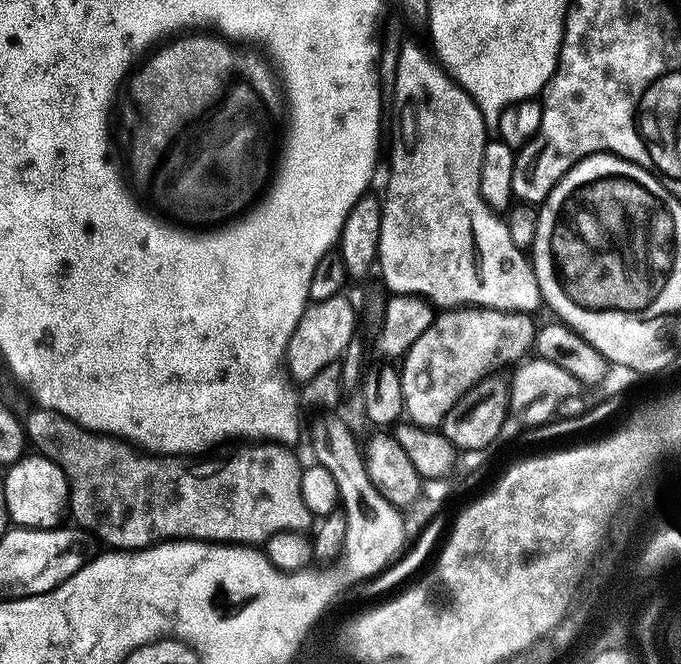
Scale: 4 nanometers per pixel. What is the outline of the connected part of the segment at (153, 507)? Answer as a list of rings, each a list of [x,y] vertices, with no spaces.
[[[33,407],[28,420],[23,421],[27,439],[30,441],[39,455],[53,460],[62,470],[62,474],[68,483],[68,507],[70,516],[77,520],[85,533],[93,532],[96,536],[101,536],[105,540],[105,545],[116,550],[139,550],[150,548],[154,544],[162,544],[174,540],[207,540],[213,544],[246,544],[249,546],[263,545],[274,534],[279,532],[304,532],[311,529],[314,524],[314,517],[310,510],[306,510],[306,502],[302,502],[302,464],[296,461],[296,456],[291,447],[286,444],[274,444],[271,442],[252,442],[249,448],[240,448],[237,452],[229,454],[225,460],[204,460],[208,458],[193,458],[191,456],[158,456],[149,454],[143,450],[137,450],[129,441],[121,440],[112,434],[101,434],[92,432],[89,428],[83,428],[81,424],[76,424],[70,418],[58,414],[53,408]]]

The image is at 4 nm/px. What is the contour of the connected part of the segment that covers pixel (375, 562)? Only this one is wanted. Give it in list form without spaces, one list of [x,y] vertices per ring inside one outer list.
[[[331,418],[317,430],[312,442],[312,452],[316,455],[313,456],[315,463],[321,464],[326,470],[330,470],[330,474],[334,474],[334,482],[338,482],[340,503],[346,518],[346,538],[342,553],[344,568],[354,579],[364,582],[369,578],[379,576],[401,555],[402,547],[400,548],[400,546],[404,542],[404,520],[400,517],[403,516],[401,511],[393,507],[370,482],[365,461],[361,457],[358,458],[353,441],[355,442],[354,435],[347,428],[346,422]]]

